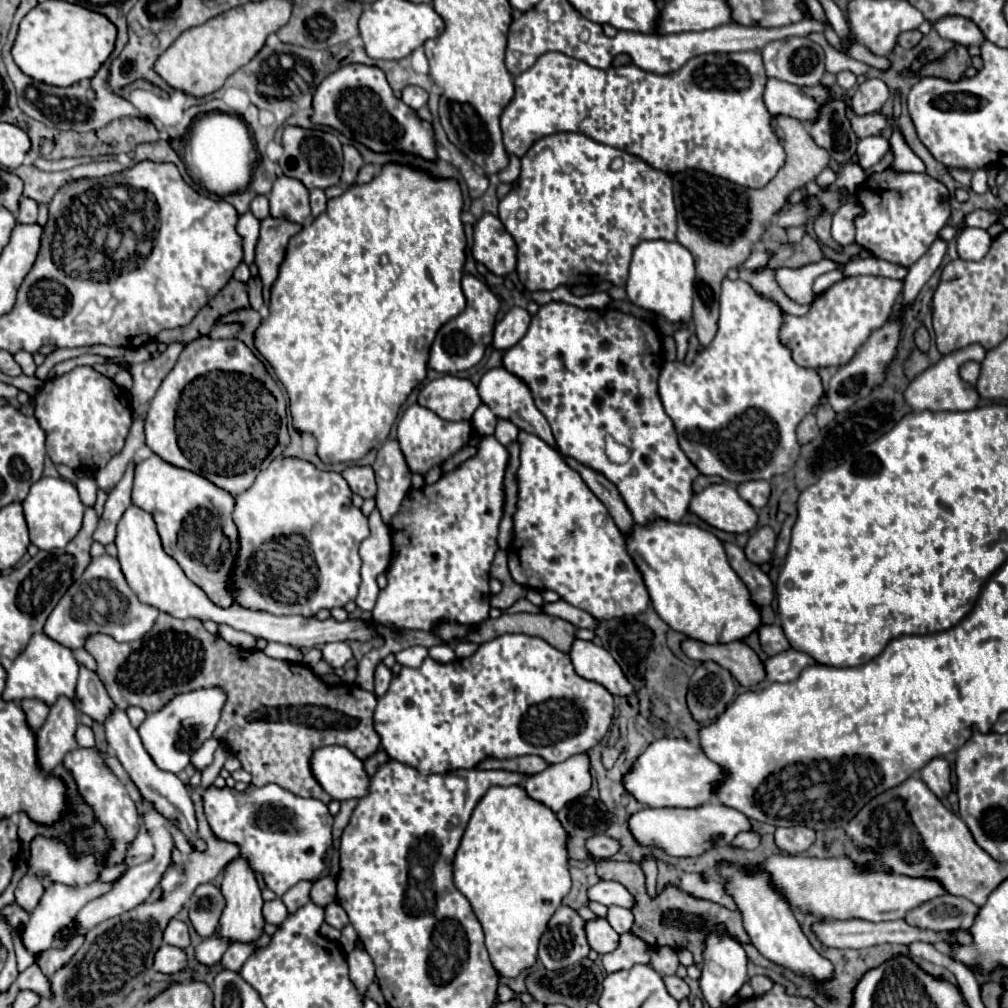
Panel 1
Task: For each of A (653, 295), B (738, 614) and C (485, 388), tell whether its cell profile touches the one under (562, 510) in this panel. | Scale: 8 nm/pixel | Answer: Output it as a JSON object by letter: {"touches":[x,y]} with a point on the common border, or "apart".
{"A":"apart","B":{"touches":[637,569]},"C":{"touches":[539,438]}}

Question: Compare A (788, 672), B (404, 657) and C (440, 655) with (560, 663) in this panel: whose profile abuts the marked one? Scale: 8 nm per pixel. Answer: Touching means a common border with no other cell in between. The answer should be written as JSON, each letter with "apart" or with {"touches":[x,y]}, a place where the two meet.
{"A":"apart","B":{"touches":[418,666]},"C":{"touches":[439,661]}}

